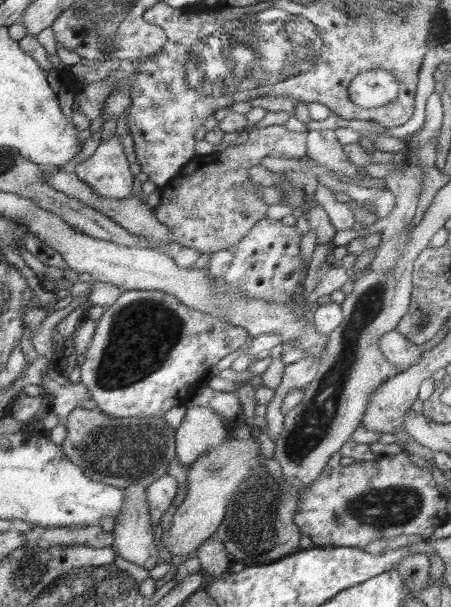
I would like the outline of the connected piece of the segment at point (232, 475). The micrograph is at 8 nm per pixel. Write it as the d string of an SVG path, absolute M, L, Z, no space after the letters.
M251 435L243 441L230 436L201 454L187 469L187 493L183 502L174 513L168 532L162 534L161 544L168 548L170 553L181 556L193 552L211 536L215 536L217 528L221 526L227 504L231 502L233 494L241 486L241 482L249 476L251 468L259 464L261 458L261 443Z

